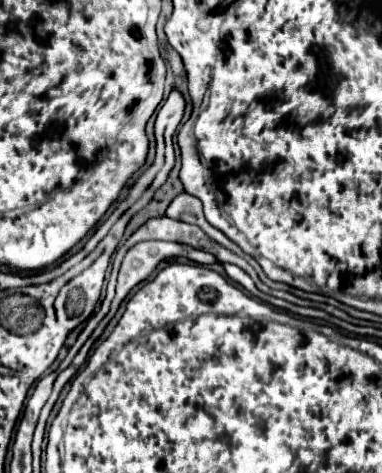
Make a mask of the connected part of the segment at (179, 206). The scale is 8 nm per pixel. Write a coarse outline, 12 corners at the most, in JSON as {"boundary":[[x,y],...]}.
{"boundary":[[176,195],[166,215],[198,225],[222,247],[242,251],[224,233],[204,219],[202,201],[188,195]]}

